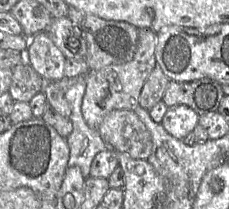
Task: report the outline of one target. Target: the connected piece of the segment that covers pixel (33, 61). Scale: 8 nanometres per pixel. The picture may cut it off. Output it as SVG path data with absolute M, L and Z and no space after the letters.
M46 31L40 32L29 39L25 51L26 63L46 82L62 80L66 58L56 47Z

